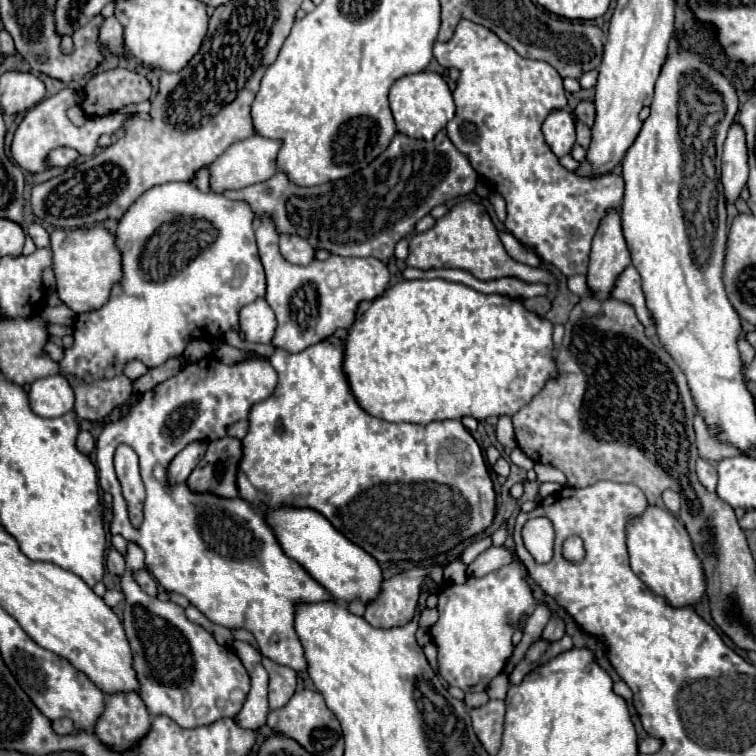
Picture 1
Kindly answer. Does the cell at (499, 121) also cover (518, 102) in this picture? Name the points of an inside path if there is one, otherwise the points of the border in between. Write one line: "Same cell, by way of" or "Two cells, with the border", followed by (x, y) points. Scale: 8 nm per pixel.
Same cell, by way of (509, 110)

